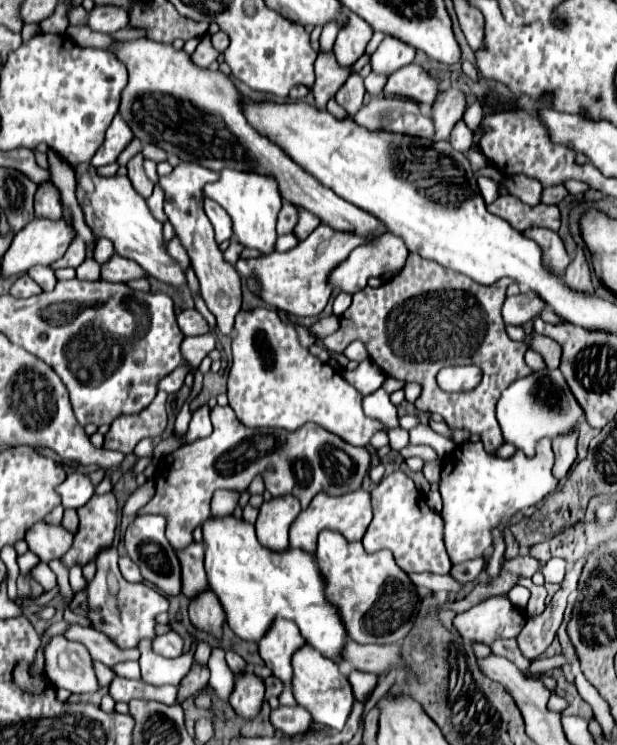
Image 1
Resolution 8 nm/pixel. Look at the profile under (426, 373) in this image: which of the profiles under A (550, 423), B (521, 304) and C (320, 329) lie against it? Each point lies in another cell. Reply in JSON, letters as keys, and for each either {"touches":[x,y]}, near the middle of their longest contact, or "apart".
{"A":{"touches":[497,401]},"B":{"touches":[500,311]},"C":{"touches":[333,331]}}

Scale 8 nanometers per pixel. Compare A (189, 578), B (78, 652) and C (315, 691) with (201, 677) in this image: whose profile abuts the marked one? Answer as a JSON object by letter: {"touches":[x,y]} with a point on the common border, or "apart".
{"A":"apart","B":"apart","C":"apart"}

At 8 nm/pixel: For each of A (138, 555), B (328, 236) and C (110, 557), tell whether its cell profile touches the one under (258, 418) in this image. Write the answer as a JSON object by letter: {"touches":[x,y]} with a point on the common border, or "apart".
{"A":"apart","B":{"touches":[272,307]},"C":"apart"}

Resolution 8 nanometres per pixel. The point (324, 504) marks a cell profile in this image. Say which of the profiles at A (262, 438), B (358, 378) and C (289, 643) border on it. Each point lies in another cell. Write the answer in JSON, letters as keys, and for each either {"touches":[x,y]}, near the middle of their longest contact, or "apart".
{"A":{"touches":[330,494]},"B":"apart","C":"apart"}

